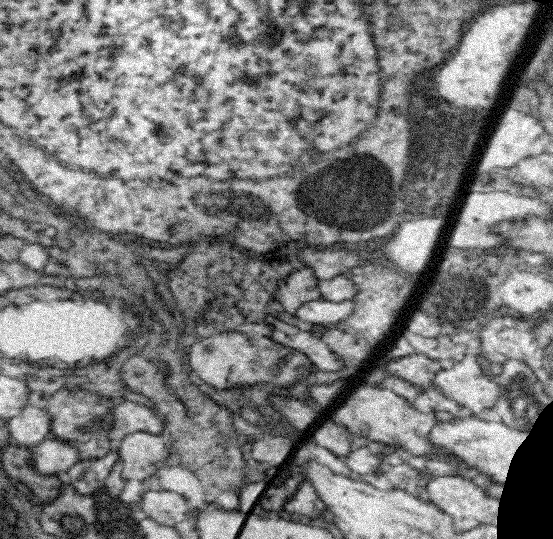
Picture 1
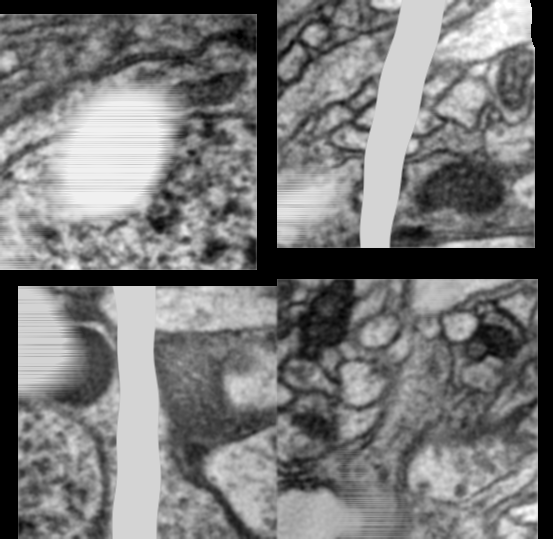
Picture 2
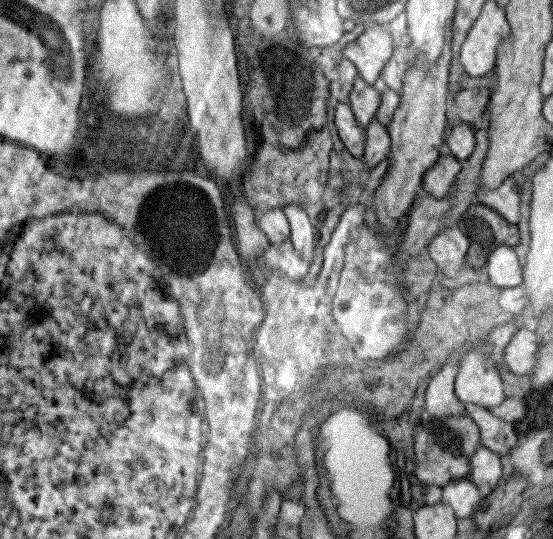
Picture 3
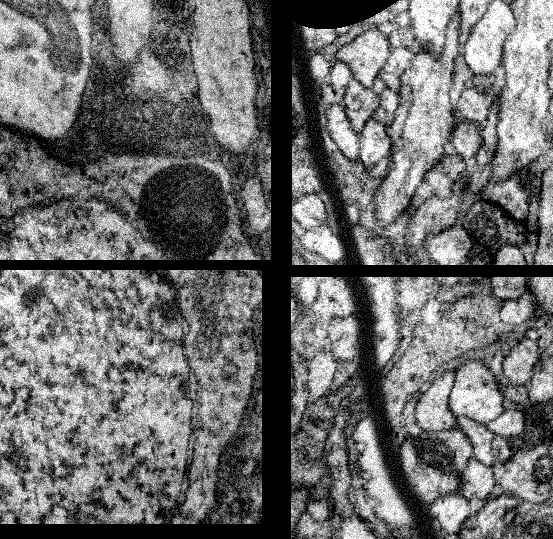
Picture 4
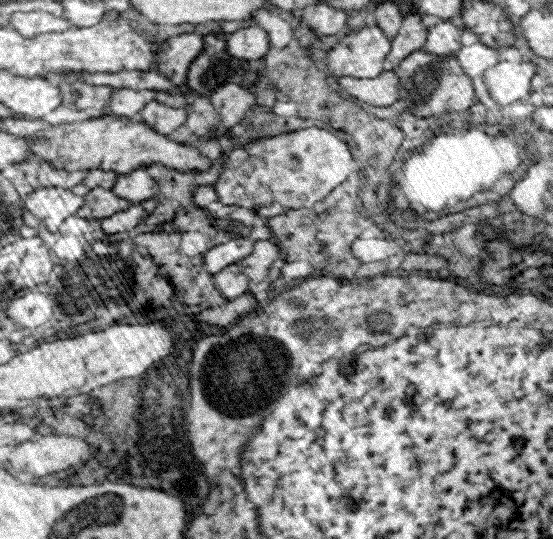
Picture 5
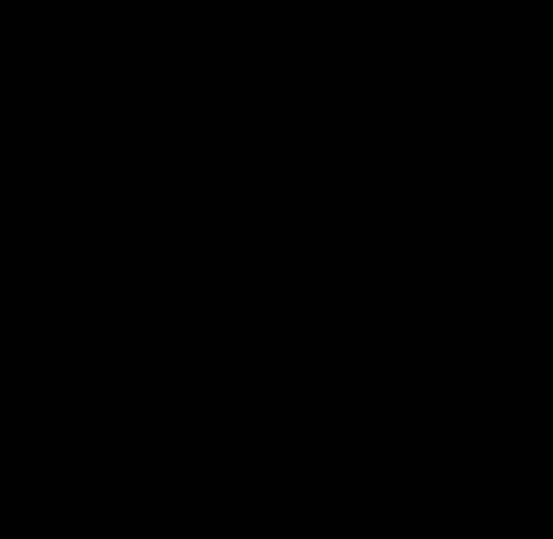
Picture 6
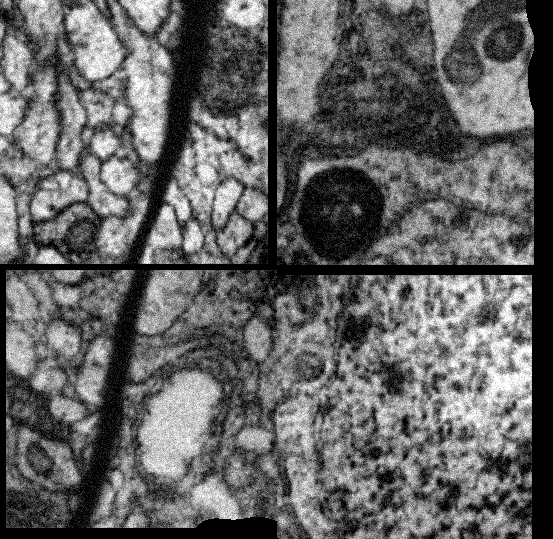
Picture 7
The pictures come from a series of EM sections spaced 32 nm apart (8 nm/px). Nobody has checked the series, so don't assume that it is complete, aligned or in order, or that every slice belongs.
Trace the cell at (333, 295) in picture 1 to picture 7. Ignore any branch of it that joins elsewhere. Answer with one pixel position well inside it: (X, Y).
(254, 202)

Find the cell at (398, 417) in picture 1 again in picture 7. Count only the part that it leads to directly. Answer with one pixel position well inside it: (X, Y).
(152, 79)

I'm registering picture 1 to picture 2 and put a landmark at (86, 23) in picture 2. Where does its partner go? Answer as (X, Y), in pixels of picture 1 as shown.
(121, 286)

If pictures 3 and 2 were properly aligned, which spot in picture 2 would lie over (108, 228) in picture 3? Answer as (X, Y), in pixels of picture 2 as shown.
(82, 436)

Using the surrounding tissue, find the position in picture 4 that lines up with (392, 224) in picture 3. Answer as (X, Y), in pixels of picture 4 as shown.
(388, 226)

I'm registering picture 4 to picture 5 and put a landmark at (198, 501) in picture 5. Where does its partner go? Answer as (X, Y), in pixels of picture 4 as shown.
(58, 150)

